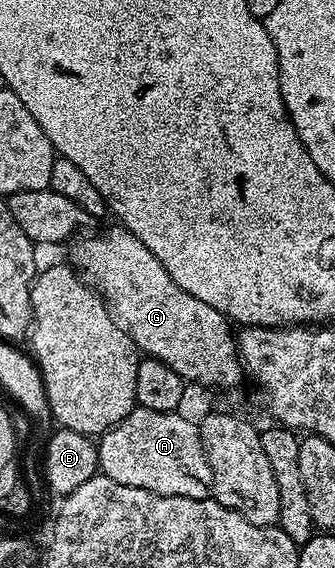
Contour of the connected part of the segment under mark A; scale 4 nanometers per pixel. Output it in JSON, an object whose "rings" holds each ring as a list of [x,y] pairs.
{"rings":[[[134,406],[131,414],[100,437],[97,462],[100,471],[123,486],[135,486],[164,496],[210,499],[211,466],[203,450],[201,429],[180,411],[160,412]]]}

